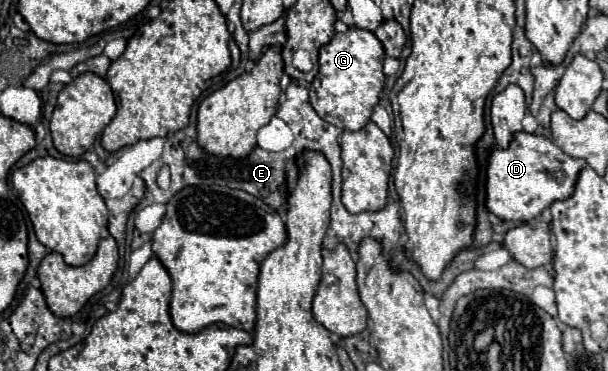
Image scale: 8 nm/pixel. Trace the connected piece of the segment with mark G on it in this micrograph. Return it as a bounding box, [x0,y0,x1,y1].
[310,27,384,131]

